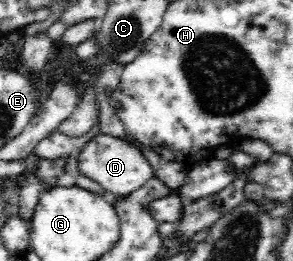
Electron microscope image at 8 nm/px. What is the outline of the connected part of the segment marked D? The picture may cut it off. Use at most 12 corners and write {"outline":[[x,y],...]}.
{"outline":[[93,135],[81,175],[109,195],[129,195],[154,171],[133,144]]}

